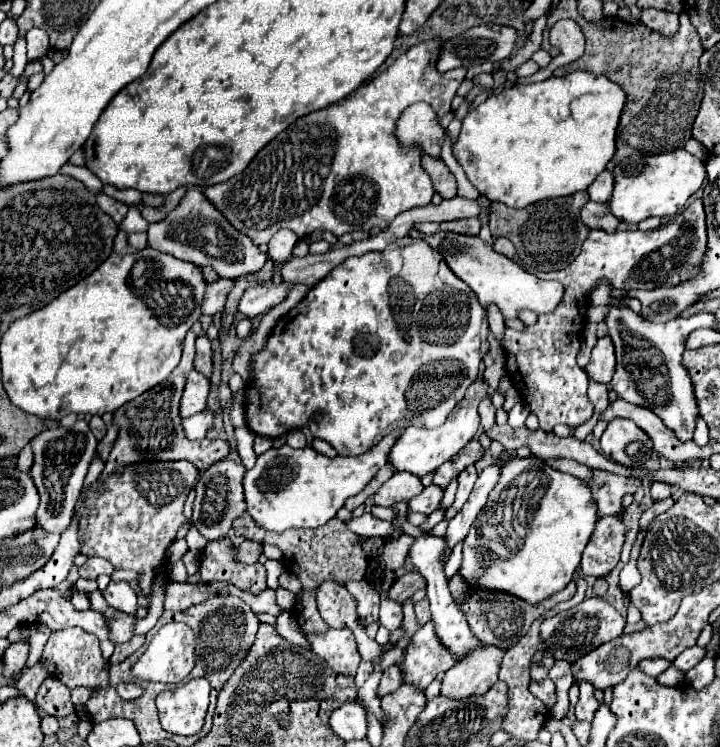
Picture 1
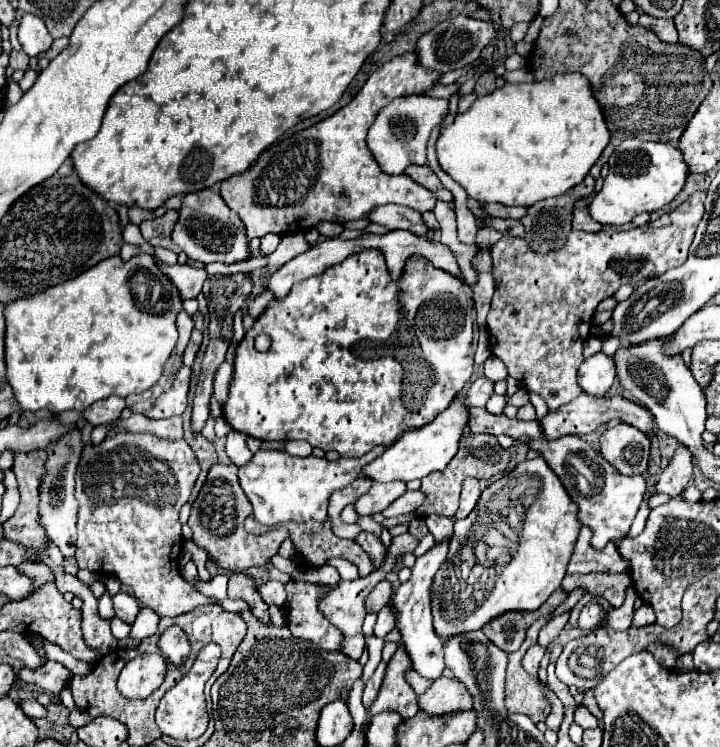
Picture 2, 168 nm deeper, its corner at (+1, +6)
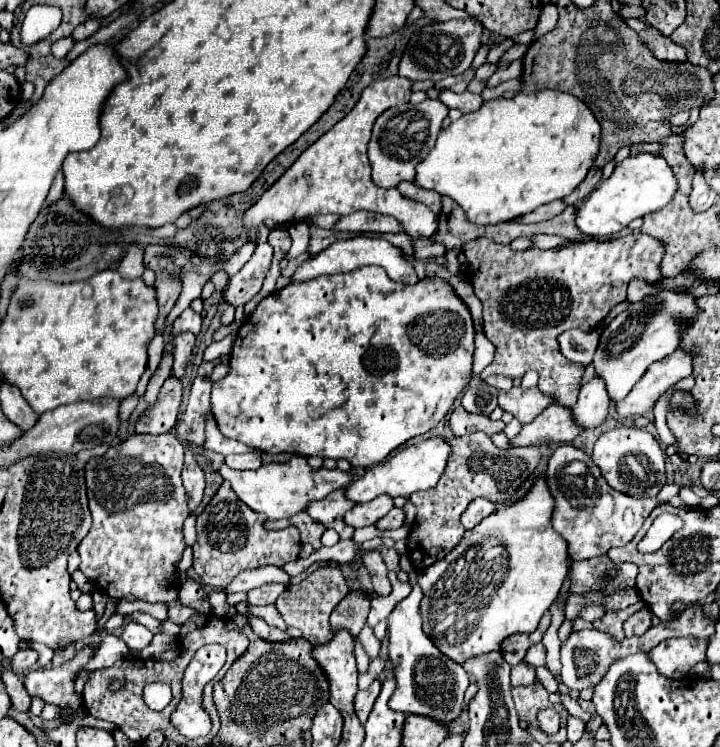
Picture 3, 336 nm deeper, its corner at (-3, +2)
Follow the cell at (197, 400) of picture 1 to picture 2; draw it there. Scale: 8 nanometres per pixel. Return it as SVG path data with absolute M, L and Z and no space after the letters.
M182 366L174 384L172 384L172 388L156 400L156 404L146 412L146 416L148 418L170 418L170 416L184 414L184 410L188 406L190 376L192 376L192 368Z

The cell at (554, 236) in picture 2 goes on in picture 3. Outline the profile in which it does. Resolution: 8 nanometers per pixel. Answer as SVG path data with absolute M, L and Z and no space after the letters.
M592 166L592 170L588 172L588 176L584 178L584 182L582 182L570 196L566 196L564 200L566 200L568 204L580 204L580 202L596 188L596 184L600 182L600 178L602 178L602 168Z

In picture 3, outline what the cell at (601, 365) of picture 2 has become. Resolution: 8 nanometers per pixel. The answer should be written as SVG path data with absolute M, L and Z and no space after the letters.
M594 376L590 384L586 384L580 390L576 406L570 408L572 420L584 430L592 430L606 420L608 406L610 406L610 398L606 394L606 386L600 378Z

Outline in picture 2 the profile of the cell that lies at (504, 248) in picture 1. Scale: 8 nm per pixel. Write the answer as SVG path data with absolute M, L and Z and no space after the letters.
M694 192L686 202L682 202L682 204L676 206L674 210L664 212L662 216L658 216L656 220L652 220L652 222L646 224L646 226L632 228L632 230L624 230L624 232L612 232L612 230L600 230L600 232L594 232L594 234L588 234L588 232L572 232L572 234L568 236L568 242L566 242L566 246L564 246L562 250L558 250L558 252L550 252L550 254L546 254L546 256L532 254L530 248L528 248L528 244L526 244L522 238L510 238L510 236L500 238L500 240L492 246L494 278L500 280L500 288L498 288L498 292L494 294L492 304L490 304L490 312L488 312L488 332L490 332L492 354L498 356L498 358L506 364L508 374L510 374L512 378L516 378L516 380L518 380L526 390L530 388L530 392L542 396L550 412L552 412L552 410L558 410L562 404L572 402L574 398L578 398L580 394L584 394L584 392L580 390L580 386L578 386L576 374L578 374L578 368L580 368L580 364L582 364L582 360L584 360L584 356L582 356L582 348L584 348L586 340L590 338L590 324L592 324L590 320L592 320L592 314L594 314L596 306L598 306L604 298L610 298L612 292L616 292L616 290L618 290L620 286L624 286L624 284L638 286L640 282L648 280L650 276L658 276L658 274L664 274L664 272L670 270L670 268L680 266L680 264L686 260L686 256L688 256L688 248L690 248L690 244L692 244L694 230L698 228L698 222L702 220L702 214L704 214L704 192Z

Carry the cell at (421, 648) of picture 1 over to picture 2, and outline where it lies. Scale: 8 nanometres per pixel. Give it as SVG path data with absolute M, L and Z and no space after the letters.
M400 644L392 660L388 662L380 694L376 702L370 706L370 716L378 714L380 710L396 710L402 714L404 720L408 720L418 712L416 708L418 696L414 694L412 686L406 680L406 672L410 670L412 670L412 660L408 658L404 644Z

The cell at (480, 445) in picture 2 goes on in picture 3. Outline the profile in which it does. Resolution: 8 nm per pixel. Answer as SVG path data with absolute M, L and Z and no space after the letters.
M472 432L466 436L452 436L446 438L446 442L450 444L452 454L448 456L448 470L444 472L444 478L440 478L438 486L434 486L432 490L416 492L410 496L410 502L418 510L416 526L412 526L408 534L408 558L414 570L424 570L436 564L452 548L456 548L456 544L460 544L466 532L464 526L460 524L460 516L472 500L488 498L494 504L502 506L512 504L516 500L514 498L516 490L536 470L542 458L538 446L500 450L492 444L488 434L480 432Z

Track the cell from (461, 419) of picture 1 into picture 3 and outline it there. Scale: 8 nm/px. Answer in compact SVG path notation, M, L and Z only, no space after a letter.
M428 438L428 440L420 440L416 444L410 444L402 452L398 452L396 456L386 460L382 466L372 466L364 476L356 478L346 488L346 498L352 500L354 504L364 504L364 502L374 500L380 494L386 494L390 498L398 498L398 496L408 498L410 494L414 494L418 490L430 490L438 484L440 476L444 474L448 454L450 454L450 448L440 438Z

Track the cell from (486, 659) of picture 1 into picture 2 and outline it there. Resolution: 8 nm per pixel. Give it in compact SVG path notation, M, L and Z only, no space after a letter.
M438 678L422 696L418 696L418 706L428 714L448 714L472 708L472 696L458 678Z

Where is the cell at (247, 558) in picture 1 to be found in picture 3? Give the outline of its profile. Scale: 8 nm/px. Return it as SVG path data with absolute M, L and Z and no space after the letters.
M224 482L204 512L196 518L198 540L194 548L194 572L200 582L212 590L226 588L236 574L250 568L260 566L284 566L290 560L296 560L300 554L300 538L296 526L288 526L284 530L268 532L264 528L264 514L256 514L248 510L240 498L236 498L234 490Z

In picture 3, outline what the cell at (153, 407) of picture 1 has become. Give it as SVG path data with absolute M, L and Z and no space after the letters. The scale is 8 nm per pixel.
M186 308L174 322L172 332L200 332L202 316L196 314L192 308Z

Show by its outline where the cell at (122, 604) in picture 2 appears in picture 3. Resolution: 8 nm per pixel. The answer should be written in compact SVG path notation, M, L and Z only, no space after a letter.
M130 622L126 628L124 628L124 634L122 634L122 640L126 642L126 646L134 652L140 652L144 650L150 642L152 642L152 632L144 626L140 626L138 622Z

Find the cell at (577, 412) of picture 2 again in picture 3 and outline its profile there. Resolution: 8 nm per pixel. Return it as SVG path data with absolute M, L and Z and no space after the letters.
M550 406L532 422L524 424L518 436L510 440L510 446L540 446L544 442L558 442L568 444L582 432L576 422L572 422L570 408L566 406Z

